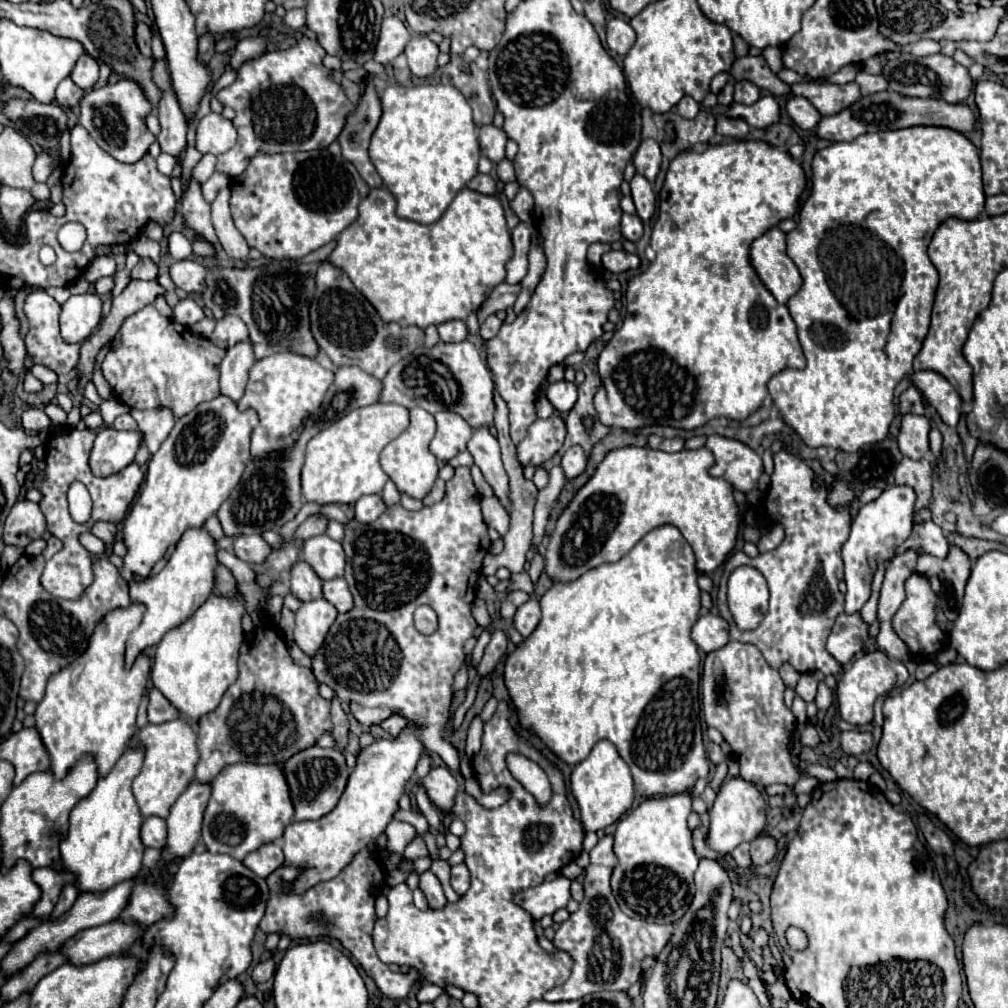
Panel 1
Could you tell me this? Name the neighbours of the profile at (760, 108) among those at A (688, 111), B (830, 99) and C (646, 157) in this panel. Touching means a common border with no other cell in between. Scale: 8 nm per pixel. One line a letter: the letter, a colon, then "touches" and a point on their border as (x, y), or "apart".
A: apart
B: apart
C: apart

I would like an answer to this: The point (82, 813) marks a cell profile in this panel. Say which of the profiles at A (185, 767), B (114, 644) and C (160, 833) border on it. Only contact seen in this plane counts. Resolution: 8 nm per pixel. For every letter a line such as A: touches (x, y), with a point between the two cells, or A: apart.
A: touches (136, 776)
B: touches (115, 763)
C: touches (139, 834)

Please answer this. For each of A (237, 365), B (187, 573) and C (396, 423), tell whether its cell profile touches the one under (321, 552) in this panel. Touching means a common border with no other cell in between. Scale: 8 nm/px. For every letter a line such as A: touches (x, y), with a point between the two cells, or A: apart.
A: apart
B: apart
C: apart

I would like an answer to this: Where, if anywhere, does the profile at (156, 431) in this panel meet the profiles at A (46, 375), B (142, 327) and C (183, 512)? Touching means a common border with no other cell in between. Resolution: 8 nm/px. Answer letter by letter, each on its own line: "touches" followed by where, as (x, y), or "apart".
A: apart
B: touches (156, 407)
C: touches (166, 438)

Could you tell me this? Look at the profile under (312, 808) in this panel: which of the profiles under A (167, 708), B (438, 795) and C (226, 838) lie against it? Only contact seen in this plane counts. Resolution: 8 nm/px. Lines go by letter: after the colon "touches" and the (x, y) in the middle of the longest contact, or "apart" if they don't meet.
A: apart
B: apart
C: touches (289, 791)

